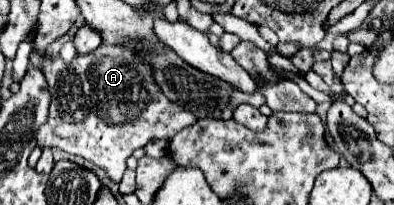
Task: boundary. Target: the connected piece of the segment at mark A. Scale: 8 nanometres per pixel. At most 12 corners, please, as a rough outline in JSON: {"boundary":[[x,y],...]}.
{"boundary":[[122,47],[44,63],[40,147],[120,181],[196,121]]}

